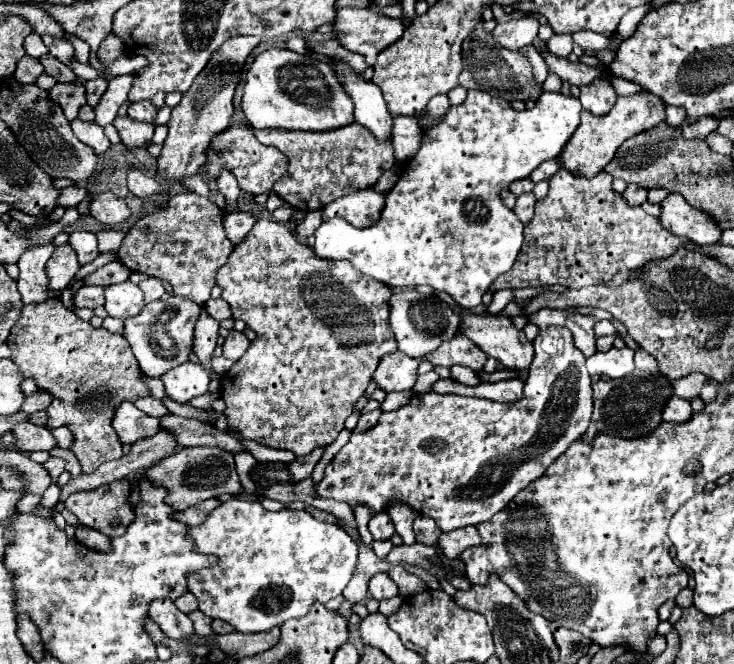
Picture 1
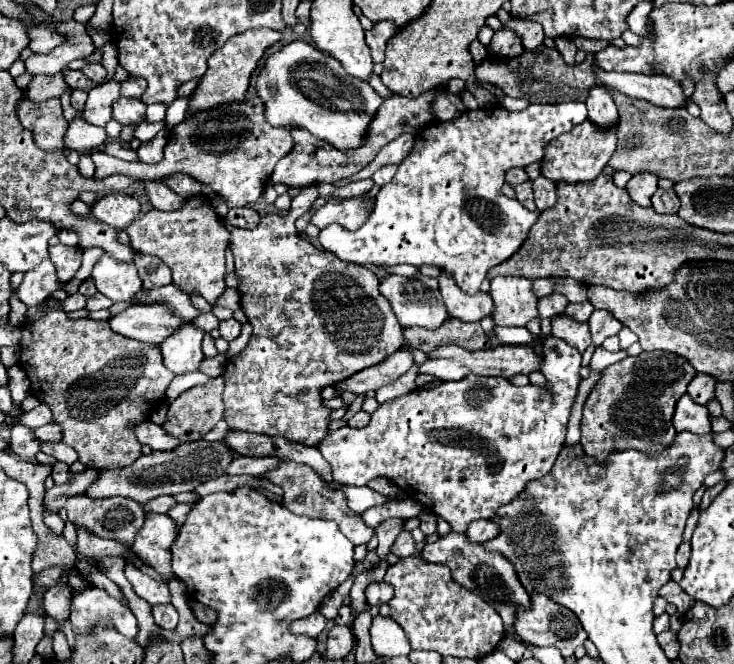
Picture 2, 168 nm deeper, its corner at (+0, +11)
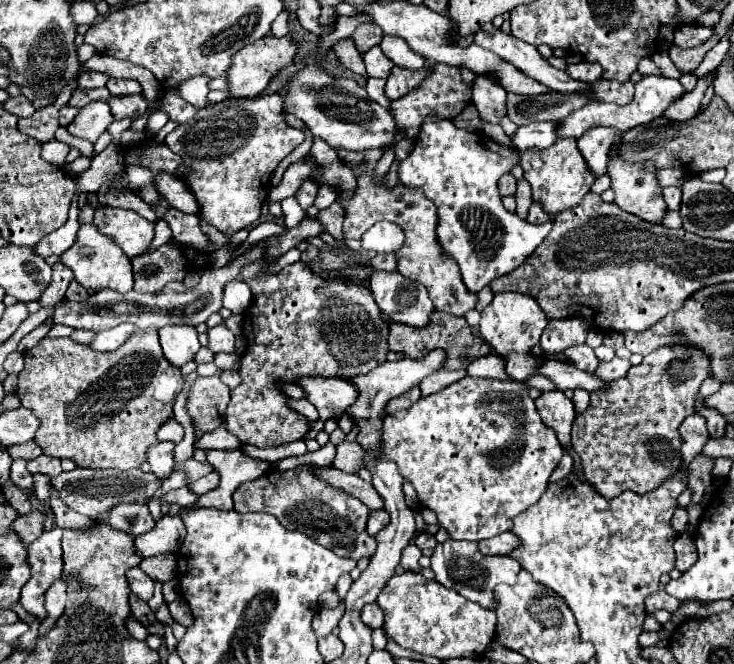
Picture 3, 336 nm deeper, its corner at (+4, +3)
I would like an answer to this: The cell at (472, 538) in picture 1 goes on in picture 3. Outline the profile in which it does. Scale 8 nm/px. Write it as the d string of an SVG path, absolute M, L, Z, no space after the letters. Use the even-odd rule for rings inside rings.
M502 533L488 541L478 541L478 549L484 555L508 555L512 549L516 549L516 545L520 545L520 541L514 537L514 533Z

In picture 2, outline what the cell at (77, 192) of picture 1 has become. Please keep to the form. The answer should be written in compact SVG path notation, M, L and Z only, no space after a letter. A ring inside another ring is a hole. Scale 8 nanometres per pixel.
M258 97L222 103L206 111L196 111L182 123L174 125L170 129L168 143L164 147L164 159L156 165L138 165L138 161L128 163L110 157L102 151L94 151L92 153L92 161L96 165L94 177L104 179L114 173L120 173L134 179L164 179L174 173L184 173L212 187L218 195L226 199L230 209L248 207L260 199L270 181L274 165L292 149L290 129L292 127L288 125L284 129L268 125L268 121L264 121L264 103L260 103Z

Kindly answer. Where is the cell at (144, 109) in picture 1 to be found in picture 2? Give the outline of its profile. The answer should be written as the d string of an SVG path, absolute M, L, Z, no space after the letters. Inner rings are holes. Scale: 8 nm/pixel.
M126 77L126 81L122 81L120 85L122 85L120 93L122 93L124 97L136 97L136 99L138 99L138 97L144 93L144 89L146 89L146 81L144 81L144 79L138 79L138 77Z

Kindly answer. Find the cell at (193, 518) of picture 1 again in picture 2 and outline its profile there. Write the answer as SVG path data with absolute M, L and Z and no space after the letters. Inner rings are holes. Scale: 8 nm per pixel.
M160 495L160 497L152 499L152 501L148 501L148 503L144 505L144 511L146 511L146 513L166 513L174 503L176 503L176 501L174 501L170 495Z

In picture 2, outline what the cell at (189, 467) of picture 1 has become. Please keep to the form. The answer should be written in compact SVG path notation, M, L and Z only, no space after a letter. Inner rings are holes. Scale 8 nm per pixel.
M208 441L182 443L170 453L152 451L150 455L142 455L132 465L122 467L122 469L104 469L96 477L96 481L84 491L84 495L92 499L106 499L106 497L122 495L144 505L144 501L150 501L158 495L176 495L182 491L194 491L196 485L222 477L230 463L232 463L232 453L226 447L226 443L208 443Z

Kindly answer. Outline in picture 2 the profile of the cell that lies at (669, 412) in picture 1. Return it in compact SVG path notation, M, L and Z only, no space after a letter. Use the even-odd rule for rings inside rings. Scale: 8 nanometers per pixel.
M684 395L676 405L674 427L678 431L690 431L690 433L696 433L696 435L710 433L712 431L710 413L704 405L698 405L688 395Z

